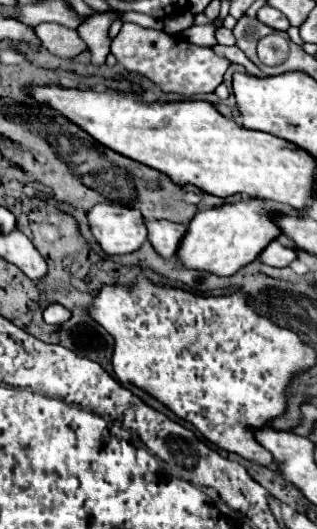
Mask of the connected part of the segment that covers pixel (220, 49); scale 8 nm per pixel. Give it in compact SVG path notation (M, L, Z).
M213 45L211 47L217 55L221 55L221 57L225 57L225 59L229 59L229 61L235 61L235 63L241 63L243 67L245 67L245 71L247 73L251 73L251 71L261 71L259 67L255 67L247 57L245 57L245 53L239 49L239 47L225 47L225 45Z

